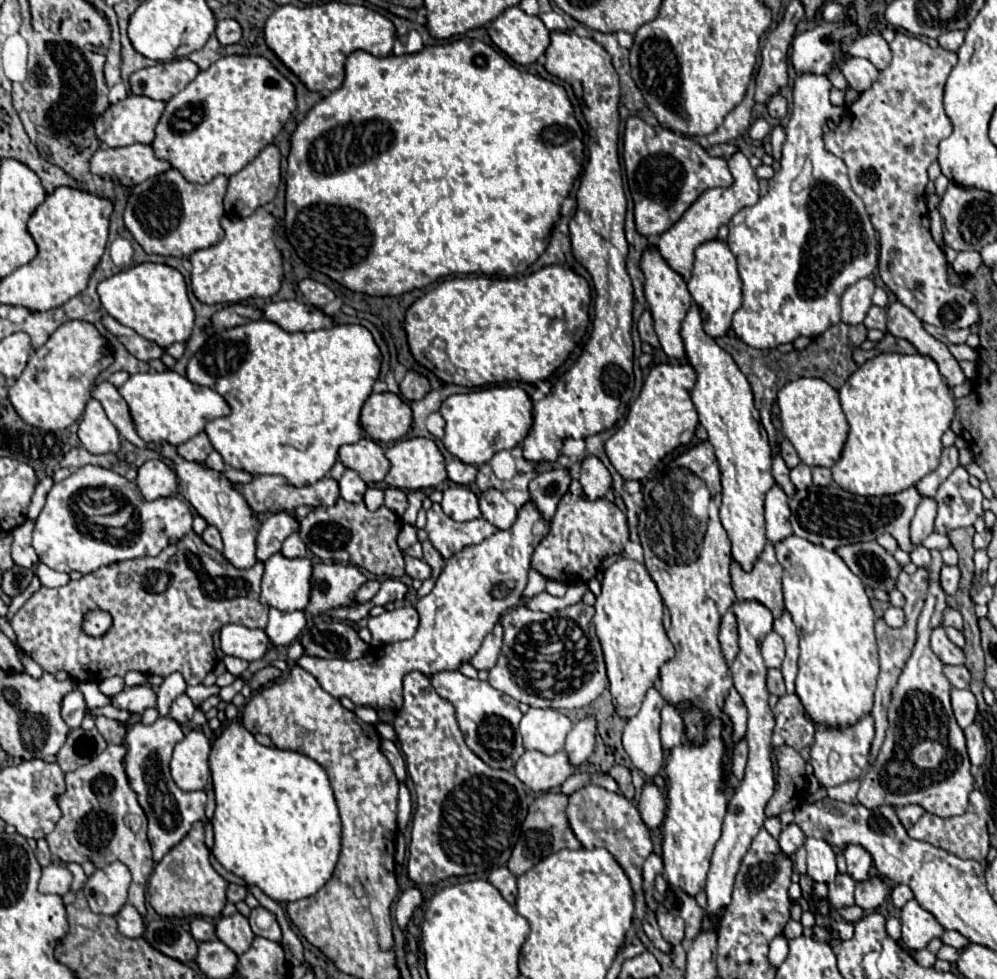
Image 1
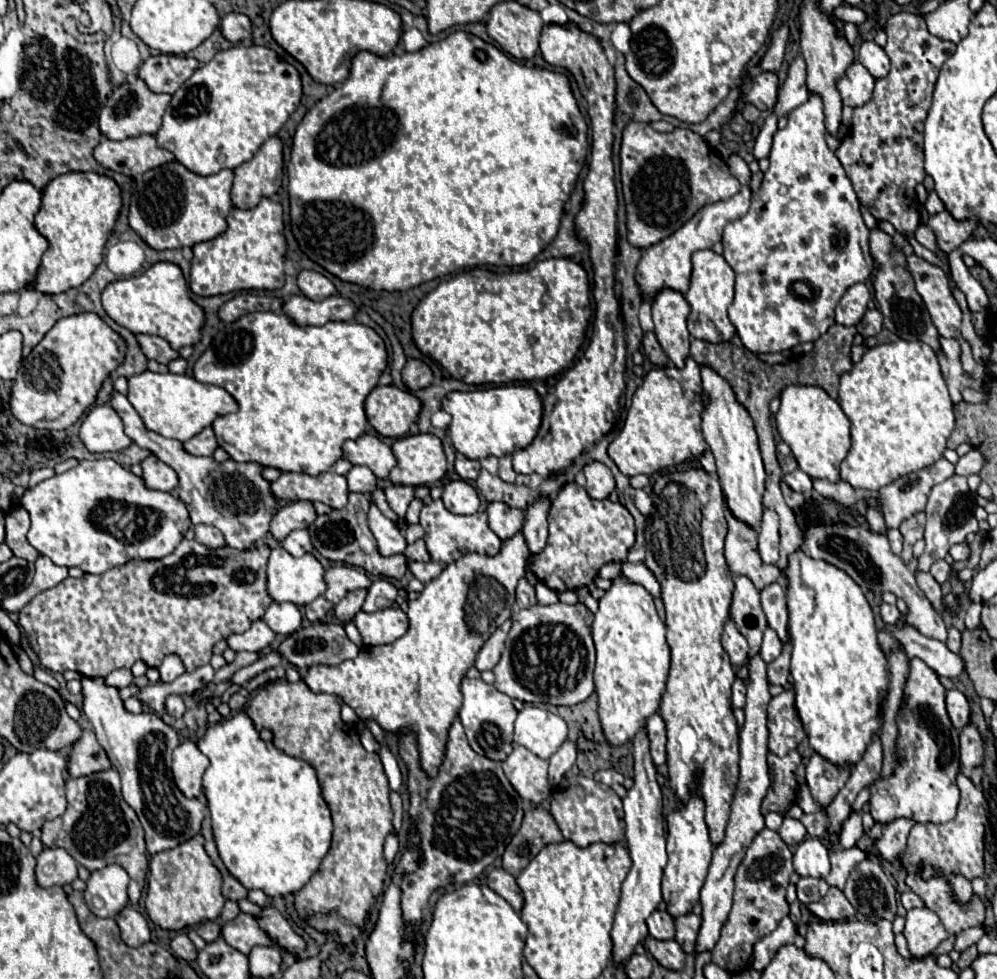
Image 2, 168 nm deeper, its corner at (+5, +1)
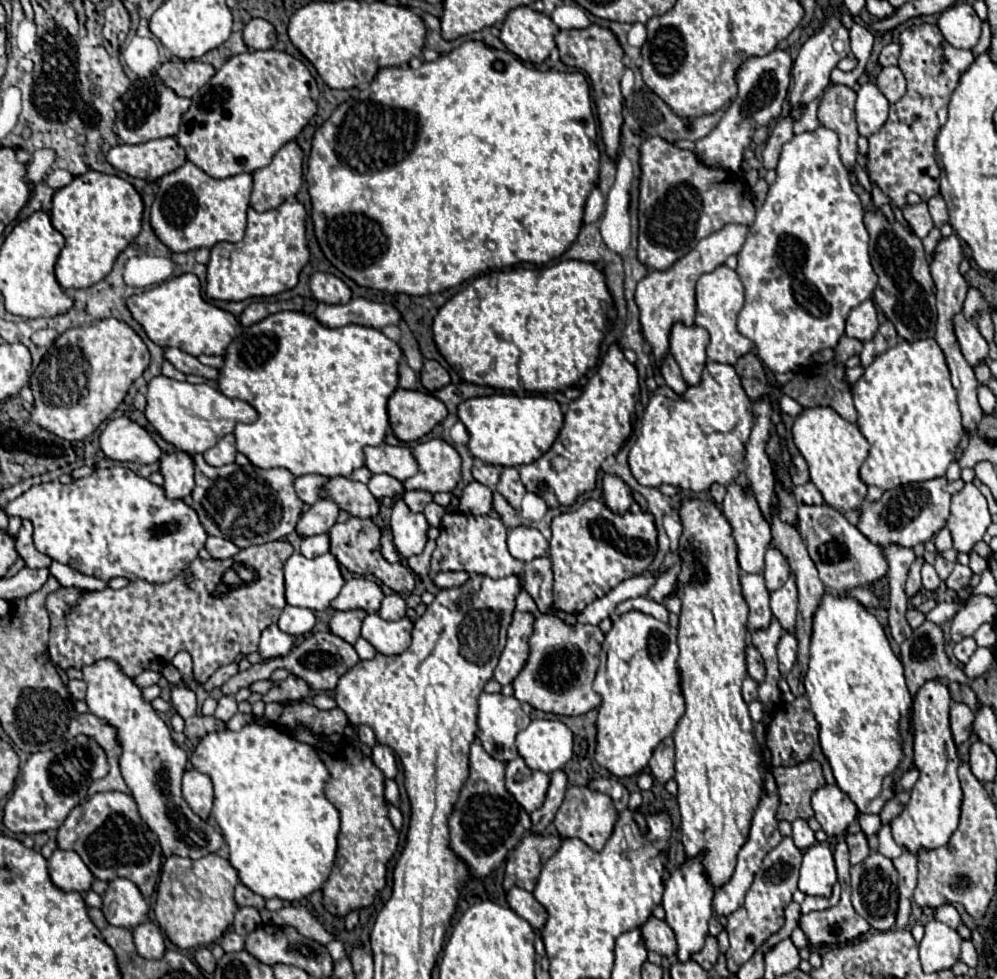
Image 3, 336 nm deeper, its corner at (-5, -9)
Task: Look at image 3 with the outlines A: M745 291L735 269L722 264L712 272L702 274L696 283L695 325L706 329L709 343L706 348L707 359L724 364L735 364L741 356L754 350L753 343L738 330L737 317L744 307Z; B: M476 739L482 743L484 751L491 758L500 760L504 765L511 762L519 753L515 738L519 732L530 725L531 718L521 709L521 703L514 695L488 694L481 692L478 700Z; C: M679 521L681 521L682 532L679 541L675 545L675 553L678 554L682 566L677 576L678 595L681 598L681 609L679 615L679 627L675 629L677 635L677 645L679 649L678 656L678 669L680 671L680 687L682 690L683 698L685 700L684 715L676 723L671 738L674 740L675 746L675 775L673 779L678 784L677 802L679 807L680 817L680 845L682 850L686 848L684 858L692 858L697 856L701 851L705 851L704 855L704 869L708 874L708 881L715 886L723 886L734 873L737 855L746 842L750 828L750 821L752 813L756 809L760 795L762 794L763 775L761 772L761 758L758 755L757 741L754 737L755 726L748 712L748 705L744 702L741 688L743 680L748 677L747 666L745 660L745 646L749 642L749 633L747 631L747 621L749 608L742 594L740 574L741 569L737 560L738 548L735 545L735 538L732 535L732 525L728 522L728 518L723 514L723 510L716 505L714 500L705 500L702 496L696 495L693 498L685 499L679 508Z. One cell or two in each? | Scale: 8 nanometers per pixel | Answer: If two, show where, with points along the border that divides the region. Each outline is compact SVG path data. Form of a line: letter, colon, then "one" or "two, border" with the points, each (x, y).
A: one
B: one
C: one

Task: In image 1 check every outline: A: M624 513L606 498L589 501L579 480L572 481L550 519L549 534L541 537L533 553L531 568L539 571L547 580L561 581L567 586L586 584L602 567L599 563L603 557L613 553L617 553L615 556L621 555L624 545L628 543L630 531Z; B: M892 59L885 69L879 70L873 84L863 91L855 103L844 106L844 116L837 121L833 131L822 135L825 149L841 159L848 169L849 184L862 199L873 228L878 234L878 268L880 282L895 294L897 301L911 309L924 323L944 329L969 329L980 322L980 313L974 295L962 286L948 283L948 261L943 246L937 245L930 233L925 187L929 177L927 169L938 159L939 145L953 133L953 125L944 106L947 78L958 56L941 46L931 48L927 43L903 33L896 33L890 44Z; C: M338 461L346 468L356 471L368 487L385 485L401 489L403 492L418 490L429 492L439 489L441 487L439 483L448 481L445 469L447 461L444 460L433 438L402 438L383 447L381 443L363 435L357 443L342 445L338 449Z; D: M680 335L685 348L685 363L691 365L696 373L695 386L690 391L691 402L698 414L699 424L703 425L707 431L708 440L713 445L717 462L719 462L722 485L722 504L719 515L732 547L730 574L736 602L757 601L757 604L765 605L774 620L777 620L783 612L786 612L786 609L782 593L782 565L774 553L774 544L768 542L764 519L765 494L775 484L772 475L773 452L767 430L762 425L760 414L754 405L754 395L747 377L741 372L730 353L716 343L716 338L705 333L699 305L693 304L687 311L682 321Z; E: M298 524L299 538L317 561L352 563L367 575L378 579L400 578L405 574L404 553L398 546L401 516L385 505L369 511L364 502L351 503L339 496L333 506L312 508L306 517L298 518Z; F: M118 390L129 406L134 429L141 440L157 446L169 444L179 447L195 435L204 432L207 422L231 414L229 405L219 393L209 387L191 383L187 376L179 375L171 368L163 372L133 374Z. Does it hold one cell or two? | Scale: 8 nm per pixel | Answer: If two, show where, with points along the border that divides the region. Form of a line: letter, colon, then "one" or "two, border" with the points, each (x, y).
A: one
B: one
C: two, border (385, 447), (383, 454), (388, 461), (389, 467), (384, 475), (383, 484)
D: two, border (768, 542), (750, 571), (743, 571), (734, 561), (732, 562)
E: one
F: one

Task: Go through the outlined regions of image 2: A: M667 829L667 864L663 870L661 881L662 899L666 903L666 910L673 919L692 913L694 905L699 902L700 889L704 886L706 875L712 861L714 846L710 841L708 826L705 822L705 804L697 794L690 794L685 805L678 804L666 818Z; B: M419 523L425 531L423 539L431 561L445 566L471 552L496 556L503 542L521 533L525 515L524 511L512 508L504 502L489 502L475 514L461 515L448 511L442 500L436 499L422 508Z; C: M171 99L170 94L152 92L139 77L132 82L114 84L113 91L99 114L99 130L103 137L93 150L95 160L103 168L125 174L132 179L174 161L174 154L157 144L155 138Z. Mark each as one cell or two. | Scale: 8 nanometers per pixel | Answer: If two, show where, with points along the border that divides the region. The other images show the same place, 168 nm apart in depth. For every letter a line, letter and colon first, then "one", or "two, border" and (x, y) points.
A: one
B: two, border (484, 507), (488, 526), (502, 543)
C: two, border (154, 135), (143, 133), (117, 140), (109, 139), (106, 136), (103, 137)

